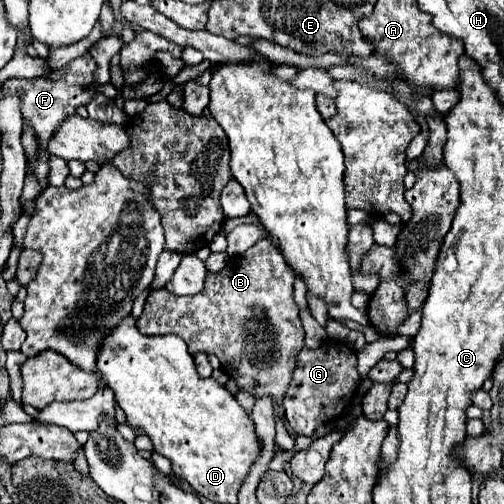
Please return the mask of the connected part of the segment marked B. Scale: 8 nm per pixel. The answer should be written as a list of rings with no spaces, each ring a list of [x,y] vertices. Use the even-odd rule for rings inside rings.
[[[260,239],[246,253],[238,257],[230,257],[222,271],[208,273],[204,289],[196,295],[178,296],[170,293],[168,289],[152,291],[146,299],[142,315],[136,321],[136,327],[144,335],[166,335],[166,333],[180,335],[186,341],[188,351],[192,355],[200,351],[214,353],[220,359],[222,367],[228,371],[228,375],[238,383],[238,389],[248,391],[256,399],[272,397],[274,421],[276,421],[276,445],[280,449],[294,447],[294,439],[286,431],[286,423],[280,417],[280,409],[282,409],[282,397],[286,395],[286,389],[292,381],[292,373],[296,365],[294,359],[304,347],[304,327],[302,327],[302,321],[298,317],[298,307],[292,297],[292,291],[294,291],[292,285],[294,285],[294,271],[288,267],[278,247],[272,245],[270,239]]]

